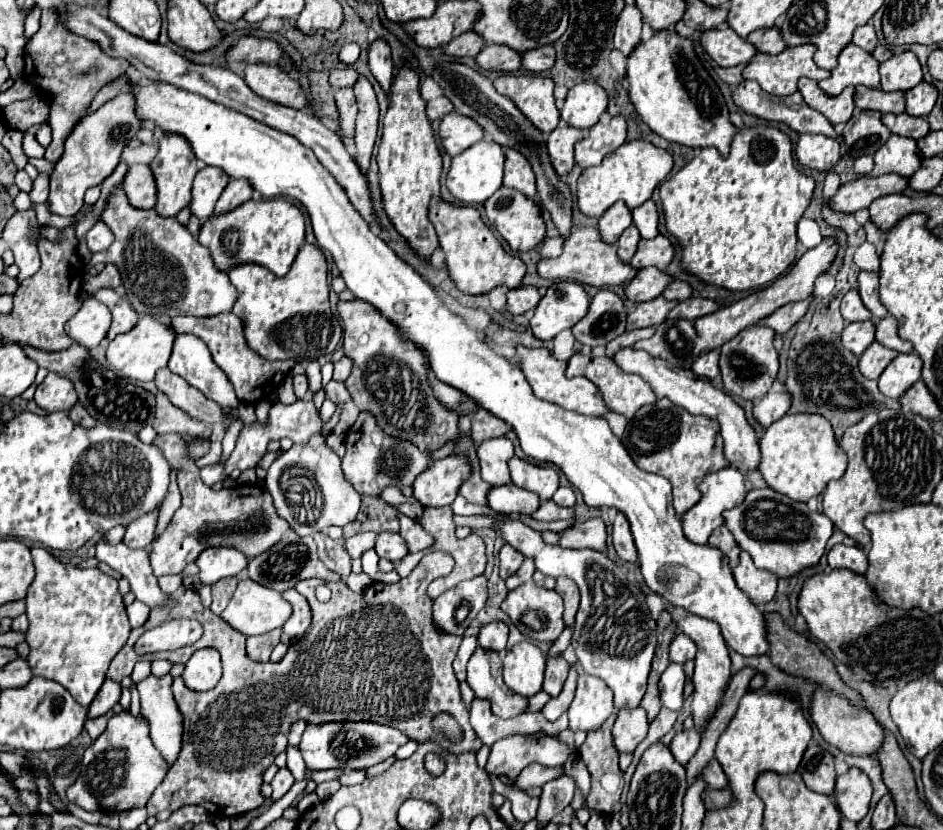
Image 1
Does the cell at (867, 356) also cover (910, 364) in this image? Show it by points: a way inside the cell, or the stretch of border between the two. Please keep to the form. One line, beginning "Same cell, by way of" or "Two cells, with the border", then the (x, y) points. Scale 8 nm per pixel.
Two cells, with the border (877, 380), (879, 380), (880, 375), (884, 372), (884, 369), (886, 369), (886, 367), (899, 354)

